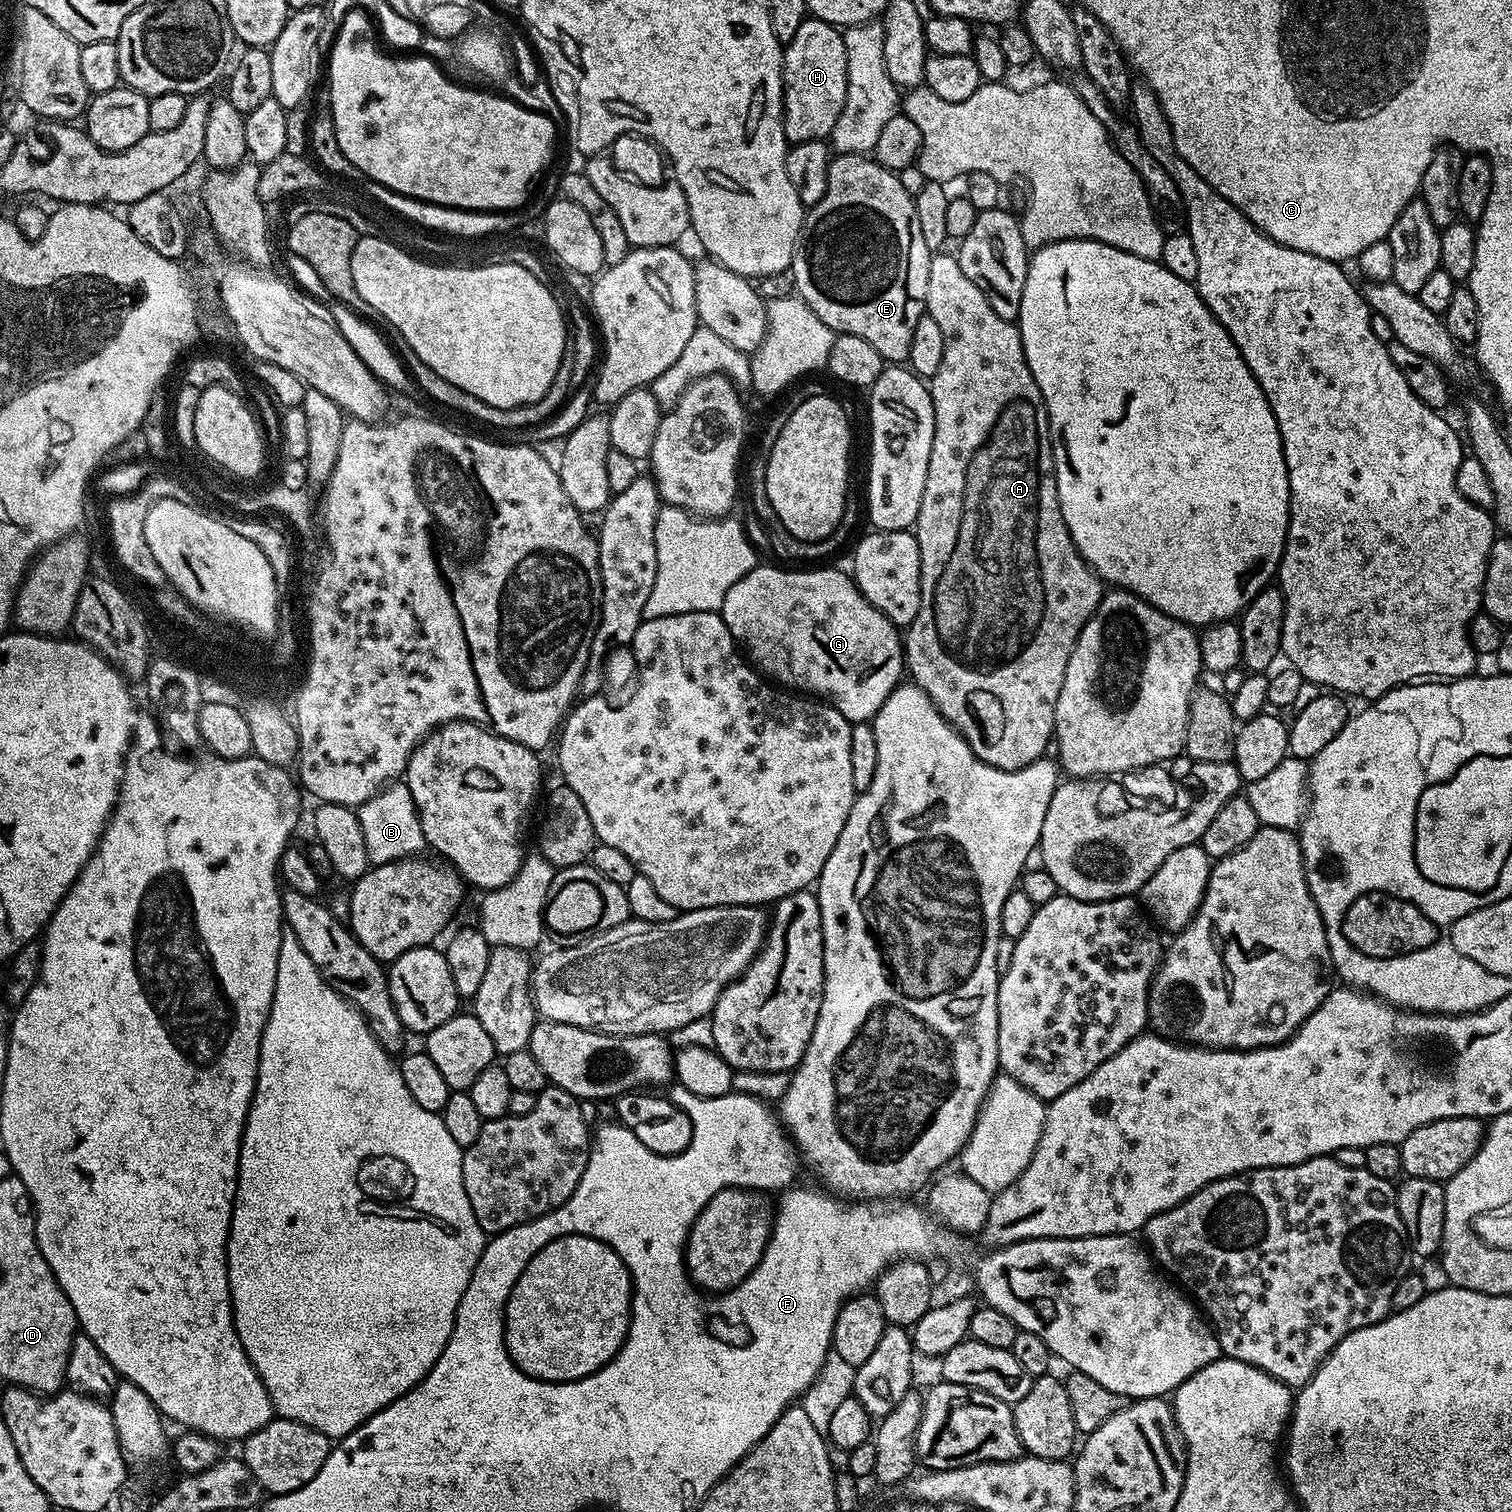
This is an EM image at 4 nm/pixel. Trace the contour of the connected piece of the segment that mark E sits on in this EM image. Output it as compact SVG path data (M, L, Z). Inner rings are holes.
M854 154L833 155L828 161L828 189L824 197L817 204L811 205L807 209L804 218L804 228L800 231L800 242L796 245L796 256L792 259L790 275L795 291L798 296L806 302L818 314L822 320L835 334L854 334L858 338L866 338L878 354L886 362L904 362L907 361L910 354L910 338L914 338L914 326L918 326L918 318L926 315L926 282L930 282L930 262L932 261L933 249L926 246L922 239L922 229L918 223L918 210L913 196L902 186L899 175L891 172L889 168L883 168L881 164L876 163L875 159L867 155L855 156Z

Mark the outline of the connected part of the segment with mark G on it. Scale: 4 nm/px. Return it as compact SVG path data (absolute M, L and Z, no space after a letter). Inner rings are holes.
M824 566L809 567L812 568L809 572L787 572L784 568L754 567L750 570L750 574L738 578L738 582L734 582L734 586L730 586L730 590L726 590L726 598L722 602L719 613L726 622L732 639L735 640L737 645L742 649L743 655L747 657L765 677L771 678L777 685L787 686L792 690L803 690L808 694L815 694L821 701L827 702L831 704L833 708L838 709L852 724L862 724L876 717L878 710L882 710L882 702L886 702L886 698L902 683L902 677L906 672L902 632L897 625L890 622L890 618L886 618L886 614L879 612L879 610L860 593L859 586L847 571L839 572L836 568L820 567Z

